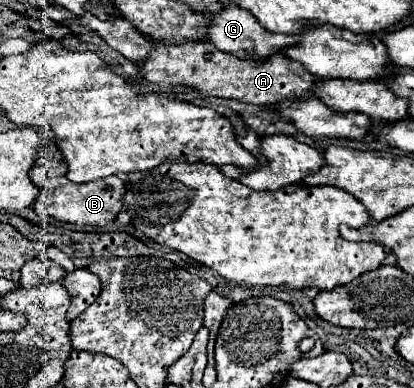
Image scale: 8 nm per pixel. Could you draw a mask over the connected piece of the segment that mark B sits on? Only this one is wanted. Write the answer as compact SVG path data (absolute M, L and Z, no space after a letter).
M50 161L48 167L48 179L44 183L44 187L40 189L34 209L38 211L38 215L48 217L52 215L58 221L66 221L66 223L78 223L78 225L106 225L110 221L116 219L116 215L124 209L124 193L126 193L126 183L118 177L106 177L102 181L92 181L92 183L72 183L66 177L68 165L64 161Z

